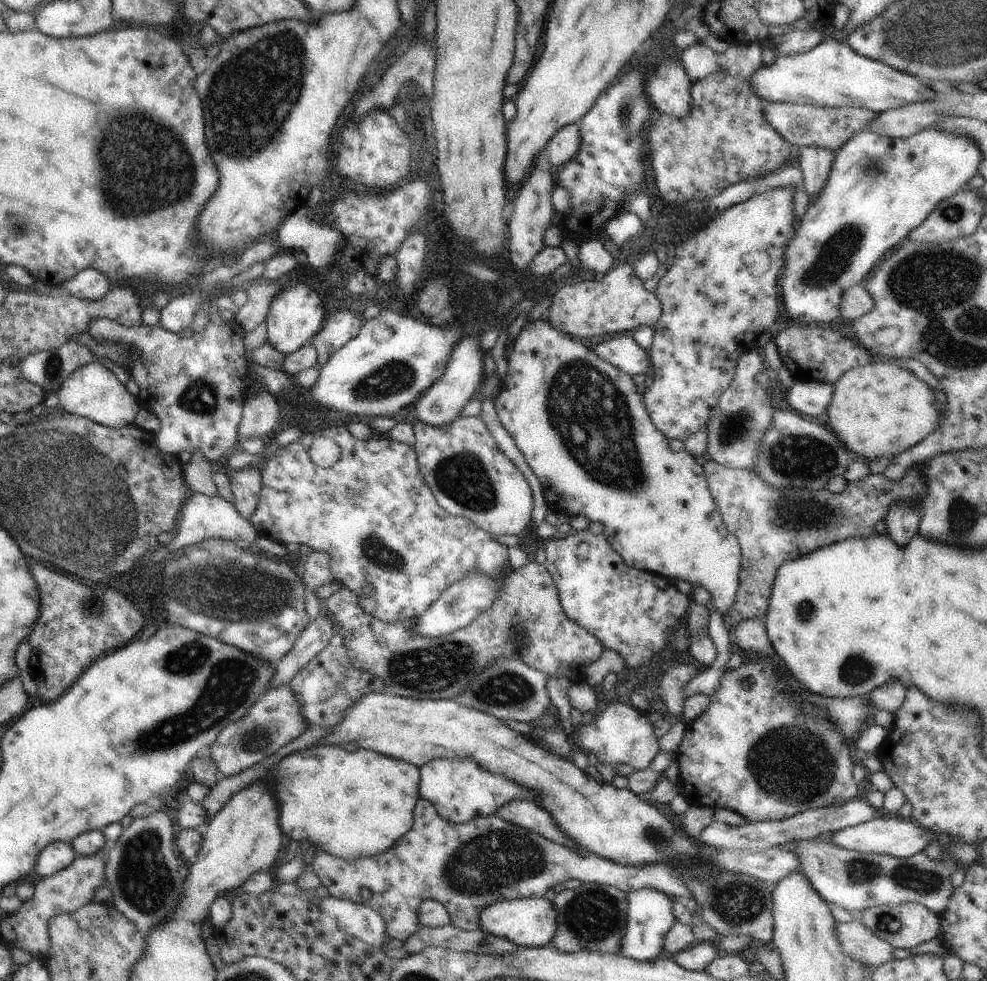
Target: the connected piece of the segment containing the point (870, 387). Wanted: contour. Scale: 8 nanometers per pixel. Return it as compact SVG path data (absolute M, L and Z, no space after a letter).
M877 359L876 362L851 368L833 386L835 389L825 410L828 414L826 426L835 432L838 440L855 459L866 460L866 462L882 456L893 458L916 446L936 428L942 413L929 384L921 381L902 364L893 360Z

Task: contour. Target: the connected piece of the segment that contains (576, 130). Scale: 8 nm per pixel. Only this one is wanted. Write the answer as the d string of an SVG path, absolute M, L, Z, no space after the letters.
M580 122L561 128L546 145L548 162L553 166L565 165L572 160L573 156L576 156L580 145Z

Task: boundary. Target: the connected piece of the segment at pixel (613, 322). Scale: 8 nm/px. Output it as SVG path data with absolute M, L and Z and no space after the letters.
M613 267L595 280L568 284L553 295L548 308L548 322L562 333L573 338L592 338L602 334L616 334L636 330L642 325L653 326L660 318L661 302L652 291L646 290L644 281L638 278L634 267Z

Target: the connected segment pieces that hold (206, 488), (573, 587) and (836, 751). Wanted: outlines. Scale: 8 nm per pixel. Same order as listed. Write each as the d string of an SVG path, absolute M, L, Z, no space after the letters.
M200 451L191 453L189 463L183 465L183 478L192 492L208 496L218 495L213 479L213 462Z
M572 532L561 539L547 540L543 549L547 552L544 565L557 586L566 616L596 636L605 649L620 653L628 667L649 664L652 656L669 645L667 634L673 624L687 616L692 597L680 592L666 577L629 567L612 548L604 533Z
M766 658L751 662L745 659L744 662L736 669L724 670L720 678L718 690L710 695L710 704L708 708L695 718L690 724L687 724L676 752L676 759L680 767L680 776L683 784L683 794L690 805L705 806L710 808L726 808L738 812L746 821L767 821L767 820L784 820L791 816L803 813L809 810L819 809L822 807L842 806L849 800L857 798L860 785L854 780L853 766L855 765L850 756L848 743L845 736L829 723L824 711L821 711L816 705L809 703L808 699L794 698L789 691L789 684L782 675L777 673L775 664Z

